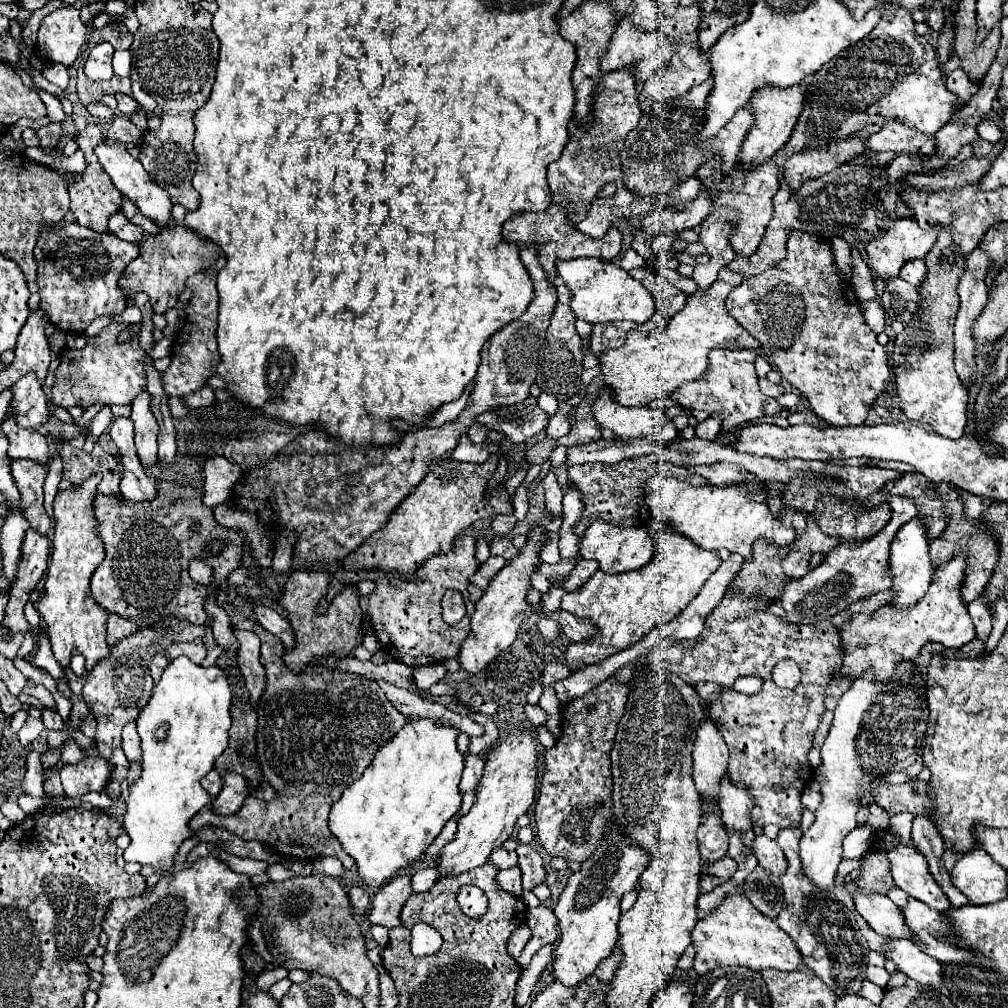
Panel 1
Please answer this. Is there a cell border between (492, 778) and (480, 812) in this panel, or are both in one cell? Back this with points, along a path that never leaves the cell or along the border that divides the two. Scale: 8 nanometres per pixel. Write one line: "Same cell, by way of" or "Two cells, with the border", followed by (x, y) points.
Same cell, by way of (489, 805)

